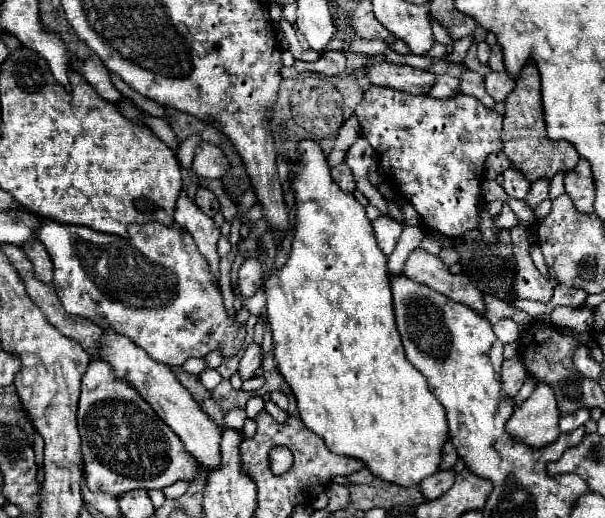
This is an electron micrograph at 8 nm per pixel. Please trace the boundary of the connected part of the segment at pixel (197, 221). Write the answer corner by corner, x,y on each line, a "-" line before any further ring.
182,190
178,202
176,202
176,214
174,214
176,224
180,224
184,230
188,230
200,250
200,254
208,260
210,274
214,278
220,276
220,256
216,252
216,242
220,238
220,226
206,216
196,204
186,196

